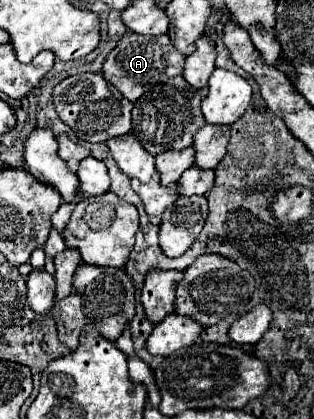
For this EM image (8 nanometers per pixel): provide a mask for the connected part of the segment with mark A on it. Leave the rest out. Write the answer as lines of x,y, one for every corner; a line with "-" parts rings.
126,33
116,47
108,53
104,59
102,75
104,79
114,85
128,101
136,101
142,93
146,93
154,83
164,83
170,77
182,75
184,69
184,55
174,49
172,41
168,35
158,35
158,37
146,37
146,35
136,35
136,33

